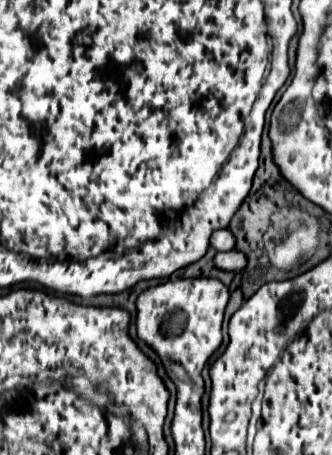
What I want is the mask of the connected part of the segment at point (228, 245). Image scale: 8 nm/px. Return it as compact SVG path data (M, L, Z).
M216 230L216 232L212 234L212 238L210 238L210 244L212 244L212 248L216 248L218 252L228 252L228 250L234 250L236 240L234 240L234 236L232 236L230 230Z

